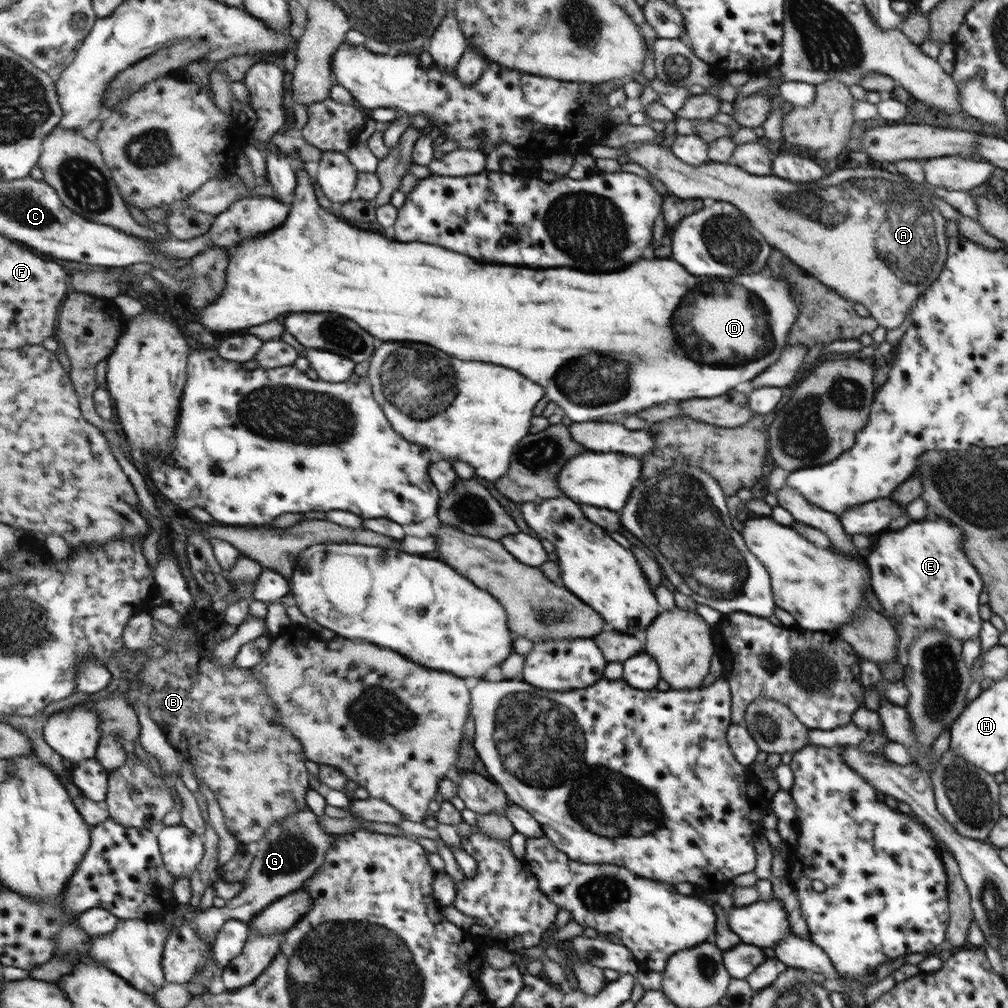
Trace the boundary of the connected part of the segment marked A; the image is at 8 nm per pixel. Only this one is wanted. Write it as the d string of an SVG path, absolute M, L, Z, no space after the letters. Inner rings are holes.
M626 144L624 152L630 163L647 170L677 198L727 201L734 205L762 233L767 244L783 252L839 296L862 304L869 317L887 330L905 320L905 313L910 312L918 296L937 279L945 262L945 219L930 202L929 196L918 191L919 184L898 172L837 165L827 167L824 177L814 182L789 182L773 174L753 176L729 163L708 160L699 166L688 165L661 144Z

